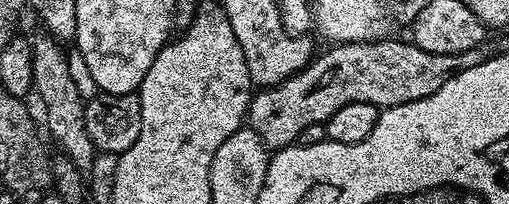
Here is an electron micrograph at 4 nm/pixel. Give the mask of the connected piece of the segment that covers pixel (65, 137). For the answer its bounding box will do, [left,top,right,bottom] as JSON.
[32,36,96,172]

